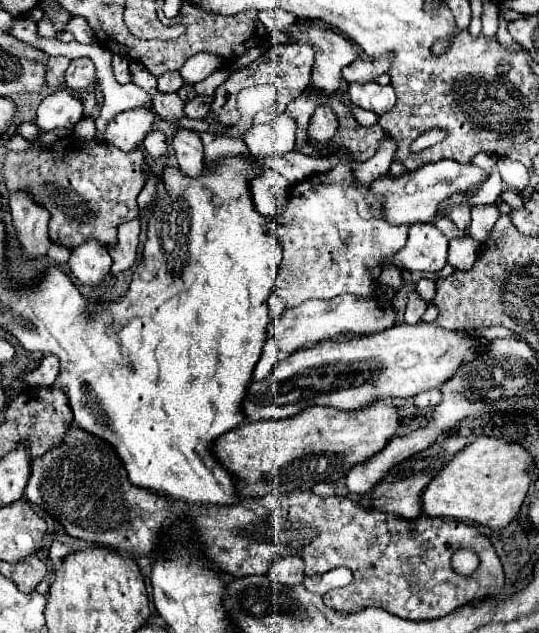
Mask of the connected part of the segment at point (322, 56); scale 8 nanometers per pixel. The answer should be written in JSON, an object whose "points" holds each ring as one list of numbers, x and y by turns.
{"points":[[291,26,293,42,309,42,315,50,313,86,325,92,335,92,341,84,341,70,359,58,353,42,333,28,297,28]]}

